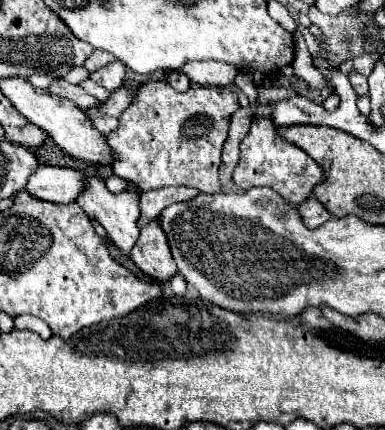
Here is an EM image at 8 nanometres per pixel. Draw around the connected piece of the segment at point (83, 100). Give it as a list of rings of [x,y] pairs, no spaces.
[[[64,78],[54,80],[54,82],[48,86],[48,90],[50,90],[52,94],[56,94],[56,96],[62,96],[62,98],[72,100],[72,102],[74,102],[78,108],[82,108],[82,110],[88,110],[88,108],[98,106],[98,100],[94,100],[88,92],[84,92],[84,90],[80,88],[80,84],[70,84],[70,82],[64,80]]]

